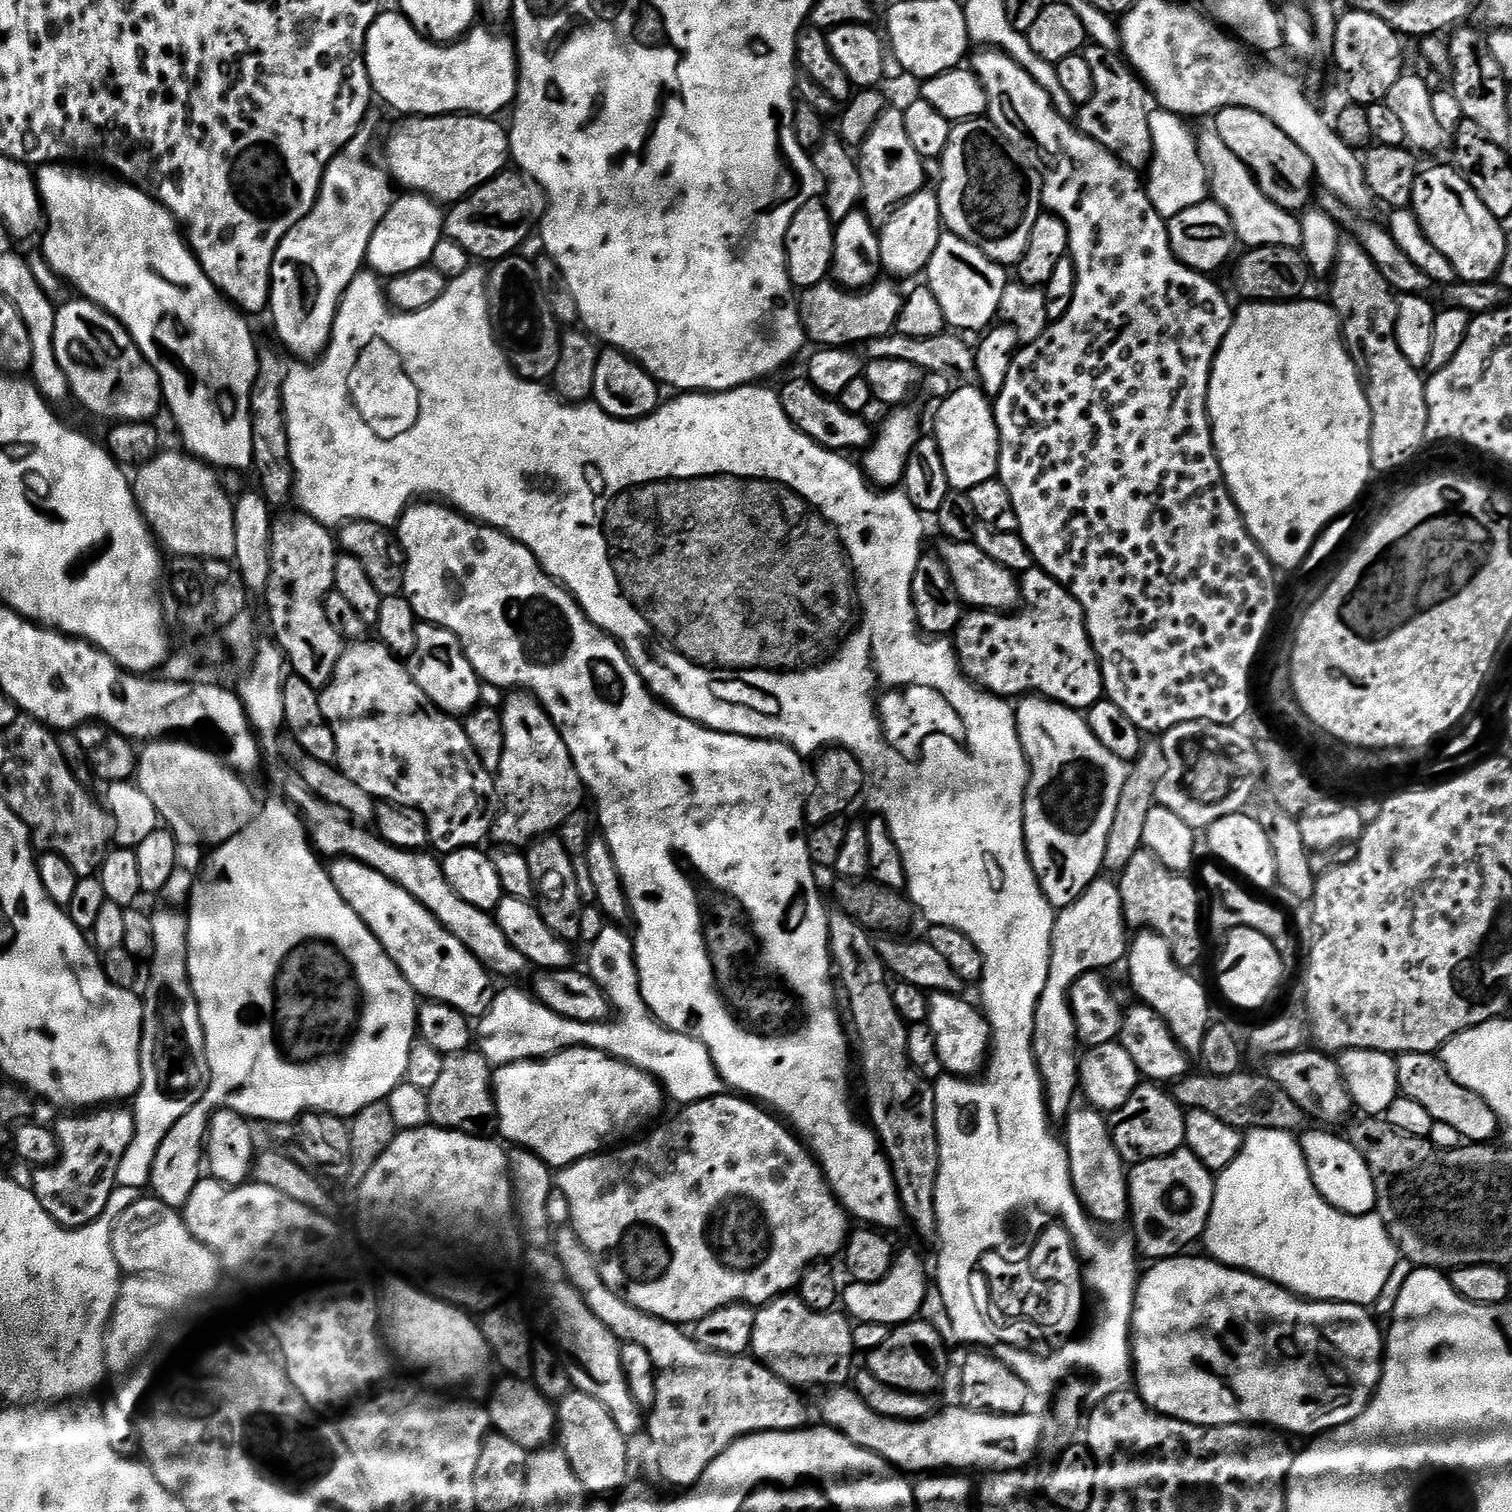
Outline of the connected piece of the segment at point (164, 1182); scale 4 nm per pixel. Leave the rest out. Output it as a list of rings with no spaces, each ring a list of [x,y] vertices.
[[[195,1104],[167,1131],[166,1137],[159,1143],[155,1152],[153,1166],[148,1183],[155,1199],[166,1206],[180,1210],[194,1190],[197,1180],[202,1176],[204,1149],[206,1146],[208,1124],[212,1119],[213,1109]]]

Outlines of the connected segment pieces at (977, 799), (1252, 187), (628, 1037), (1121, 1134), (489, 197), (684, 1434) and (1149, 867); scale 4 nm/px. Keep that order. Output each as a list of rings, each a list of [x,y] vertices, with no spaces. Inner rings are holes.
[[[470,266],[466,274],[449,280],[446,294],[442,294],[434,306],[426,306],[426,310],[421,312],[390,310],[381,277],[371,270],[361,270],[354,282],[350,282],[344,297],[340,299],[332,337],[323,354],[309,364],[293,363],[293,368],[289,367],[284,374],[282,398],[284,417],[288,423],[290,458],[296,475],[295,503],[304,515],[325,526],[365,520],[392,528],[399,525],[404,511],[417,498],[435,498],[480,524],[497,528],[526,546],[526,550],[538,558],[542,570],[548,576],[553,576],[580,603],[580,609],[588,615],[590,622],[594,622],[594,626],[598,626],[623,648],[628,660],[636,667],[637,674],[647,684],[648,691],[678,715],[716,732],[753,738],[779,738],[784,744],[791,744],[792,749],[805,758],[815,757],[837,746],[859,758],[865,773],[870,774],[871,811],[883,816],[894,842],[900,848],[902,866],[906,866],[908,879],[906,895],[913,909],[919,915],[921,912],[929,925],[950,926],[966,934],[966,938],[978,946],[978,954],[982,954],[984,963],[978,989],[979,1003],[983,1015],[988,1018],[990,1029],[990,1059],[986,1072],[988,1068],[988,1080],[992,1085],[979,1084],[976,1078],[957,1078],[952,1074],[941,1076],[934,1084],[940,1143],[940,1173],[936,1183],[936,1236],[940,1240],[940,1253],[936,1256],[934,1288],[940,1292],[949,1312],[949,1320],[953,1322],[953,1341],[956,1344],[983,1346],[986,1329],[976,1313],[976,1304],[967,1283],[968,1274],[975,1258],[990,1250],[991,1244],[1008,1227],[1010,1218],[1019,1207],[1031,1204],[1050,1207],[1064,1215],[1068,1224],[1072,1224],[1072,1232],[1080,1236],[1087,1250],[1095,1249],[1096,1244],[1096,1236],[1092,1233],[1093,1221],[1086,1215],[1072,1188],[1068,1151],[1064,1149],[1061,1137],[1048,1129],[1050,1117],[1044,1104],[1044,1083],[1040,1081],[1032,1049],[1034,1010],[1046,987],[1046,974],[1050,970],[1050,942],[1057,909],[1053,908],[1046,894],[1042,894],[1024,841],[1028,755],[1024,753],[1018,734],[1016,709],[1007,699],[985,692],[965,676],[951,639],[928,639],[922,635],[916,620],[911,583],[914,582],[915,568],[922,555],[920,543],[924,540],[925,517],[912,505],[905,492],[881,490],[873,486],[859,463],[851,464],[847,455],[831,452],[802,434],[802,430],[798,430],[794,422],[786,418],[779,395],[764,388],[768,386],[735,388],[731,392],[676,394],[673,400],[665,399],[660,407],[641,420],[616,420],[594,402],[569,404],[561,400],[551,387],[535,380],[523,380],[508,365],[504,351],[496,341],[488,313],[488,276],[476,267],[480,266]],[[994,1095],[1004,1098],[1007,1104],[1001,1107],[994,1104]]]
[[[1208,126],[1204,133],[1198,136],[1197,148],[1200,151],[1201,162],[1208,174],[1208,190],[1211,199],[1226,214],[1230,214],[1230,222],[1236,231],[1236,239],[1245,249],[1274,246],[1275,248],[1299,248],[1302,242],[1300,221],[1293,213],[1280,208],[1258,186],[1252,177],[1252,172],[1242,160],[1222,142],[1215,127]]]
[[[605,923],[598,938],[594,938],[587,945],[588,965],[586,971],[594,982],[608,996],[612,1003],[614,1018],[598,1022],[574,1022],[570,1018],[560,1016],[540,1003],[535,995],[527,991],[519,992],[516,988],[508,988],[505,992],[497,991],[492,997],[492,1004],[486,1015],[479,1017],[478,1024],[484,1027],[484,1045],[482,1051],[489,1064],[499,1066],[518,1060],[543,1060],[546,1056],[553,1056],[556,1052],[565,1052],[568,1048],[593,1048],[620,1060],[624,1064],[634,1066],[640,1072],[650,1073],[655,1080],[659,1080],[669,1101],[677,1100],[677,1105],[687,1106],[696,1104],[700,1100],[709,1100],[712,1096],[725,1095],[724,1079],[718,1074],[714,1062],[710,1058],[710,1050],[702,1046],[693,1036],[670,1030],[646,1006],[642,998],[642,986],[638,978],[636,965],[636,945],[633,937],[623,932],[619,923]]]
[[[1155,1082],[1137,1084],[1134,1094],[1126,1098],[1124,1105],[1107,1117],[1108,1129],[1114,1146],[1125,1165],[1141,1164],[1154,1158],[1169,1156],[1185,1147],[1185,1109],[1181,1108],[1171,1091]]]
[[[505,170],[447,209],[444,236],[458,242],[458,246],[462,246],[462,250],[466,250],[469,257],[476,259],[477,256],[478,259],[489,262],[503,260],[520,250],[524,239],[531,232],[533,235],[541,204],[542,196],[535,180],[523,171]]]
[[[564,1226],[555,1233],[554,1251],[566,1278],[578,1290],[582,1302],[616,1336],[621,1344],[638,1342],[638,1346],[646,1346],[650,1354],[650,1362],[654,1362],[656,1371],[656,1401],[653,1402],[646,1416],[646,1436],[652,1439],[652,1448],[656,1451],[656,1468],[660,1476],[668,1484],[680,1488],[676,1490],[691,1489],[702,1478],[704,1471],[718,1458],[718,1454],[725,1452],[735,1440],[741,1436],[753,1436],[759,1432],[799,1432],[809,1427],[808,1408],[799,1391],[791,1384],[786,1383],[778,1374],[760,1363],[755,1356],[745,1354],[731,1356],[708,1352],[681,1325],[671,1324],[657,1316],[646,1314],[638,1310],[638,1306],[630,1306],[630,1302],[623,1300],[610,1286],[602,1282],[602,1274],[598,1274],[598,1266],[586,1250],[582,1238],[571,1226]]]
[[[1141,850],[1119,873],[1118,883],[1124,923],[1129,929],[1157,932],[1170,941],[1176,965],[1192,970],[1204,952],[1204,936],[1200,933],[1200,892],[1188,879],[1185,873],[1162,866],[1152,852]]]

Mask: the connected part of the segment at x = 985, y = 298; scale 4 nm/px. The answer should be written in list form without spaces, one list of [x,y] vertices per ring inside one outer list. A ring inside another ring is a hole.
[[[951,234],[941,235],[936,256],[930,258],[926,269],[926,287],[938,298],[938,306],[942,306],[944,323],[949,329],[961,333],[983,333],[993,327],[1000,314],[1002,290],[1010,283],[1005,265],[992,260],[978,246],[966,242]]]

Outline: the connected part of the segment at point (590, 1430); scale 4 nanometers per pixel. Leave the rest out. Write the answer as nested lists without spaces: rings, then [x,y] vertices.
[[[573,1390],[566,1393],[558,1401],[555,1409],[559,1435],[564,1435],[558,1441],[559,1447],[562,1449],[565,1458],[570,1462],[578,1482],[582,1482],[585,1493],[608,1494],[604,1492],[611,1492],[611,1494],[616,1494],[620,1492],[630,1480],[630,1475],[628,1475],[629,1441],[618,1430],[618,1426],[614,1426],[614,1418],[610,1418],[606,1406],[602,1406],[602,1402],[598,1402],[598,1398],[590,1398],[590,1394]]]

